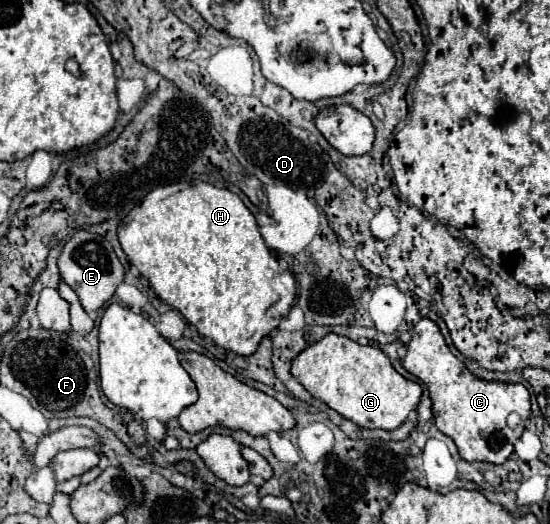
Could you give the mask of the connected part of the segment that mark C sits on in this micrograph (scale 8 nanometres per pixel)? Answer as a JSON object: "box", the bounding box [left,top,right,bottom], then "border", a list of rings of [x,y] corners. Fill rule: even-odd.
{"box":[402,317,530,465],"border":[[[426,317],[414,325],[408,355],[402,365],[428,387],[436,427],[456,443],[462,459],[498,465],[510,457],[516,439],[522,435],[524,423],[530,417],[530,393],[524,385],[494,383],[472,375],[466,365],[452,355],[444,335],[440,333],[440,327]],[[510,413],[520,415],[520,423],[516,427],[508,425]]]}

